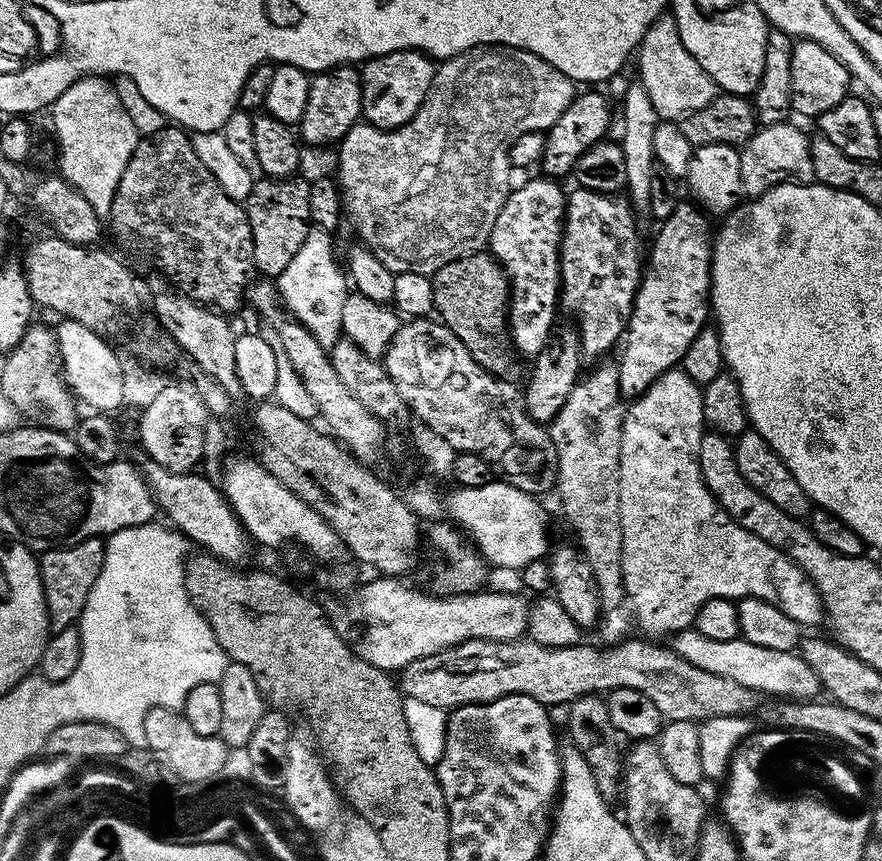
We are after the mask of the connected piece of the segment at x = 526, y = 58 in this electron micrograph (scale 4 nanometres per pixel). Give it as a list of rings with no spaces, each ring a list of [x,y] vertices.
[[[490,44],[482,48],[472,48],[469,52],[463,52],[457,56],[452,56],[449,60],[443,61],[437,67],[432,85],[428,91],[428,97],[422,102],[418,114],[410,118],[410,122],[403,124],[401,128],[376,128],[367,122],[361,122],[353,126],[352,129],[338,141],[338,149],[335,153],[335,171],[340,171],[338,183],[344,201],[344,216],[356,227],[356,236],[363,247],[369,248],[391,272],[413,272],[423,276],[432,276],[446,262],[454,262],[454,258],[466,258],[475,252],[483,252],[488,248],[488,239],[494,230],[494,218],[498,218],[498,210],[506,202],[510,191],[508,175],[514,172],[512,163],[508,155],[510,146],[518,134],[527,132],[544,132],[553,128],[562,118],[562,114],[570,106],[570,102],[578,95],[577,85],[562,70],[554,70],[550,62],[538,58],[538,54],[530,54],[521,48],[505,48],[503,44]]]

